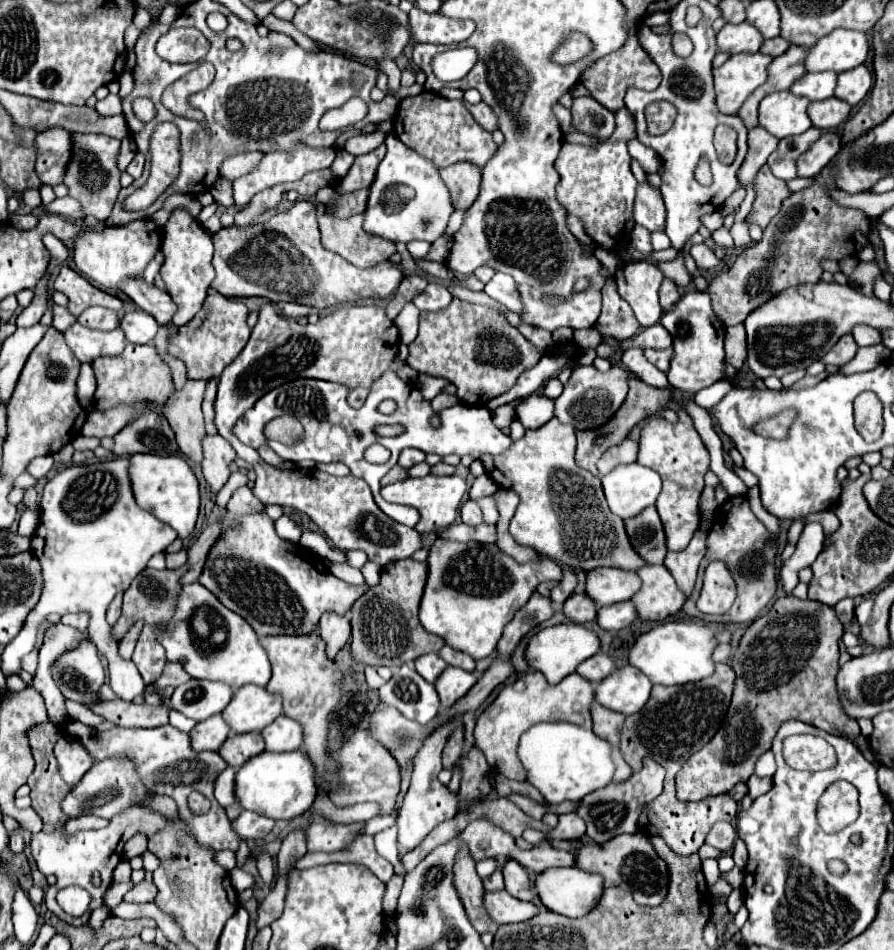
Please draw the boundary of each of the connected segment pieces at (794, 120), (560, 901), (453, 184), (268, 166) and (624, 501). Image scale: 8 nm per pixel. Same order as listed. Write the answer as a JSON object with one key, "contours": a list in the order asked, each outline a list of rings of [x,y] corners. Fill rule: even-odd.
{"contours":[[[[789,91],[771,93],[759,105],[759,125],[779,139],[801,135],[811,127],[807,105],[809,99],[789,95]]],[[[577,867],[545,869],[535,879],[535,891],[537,891],[541,903],[547,909],[551,909],[553,913],[559,913],[559,915],[565,915],[565,917],[583,917],[601,899],[603,879],[599,875],[595,875],[595,873],[587,873],[587,871],[577,869]]],[[[455,163],[445,169],[439,169],[443,183],[449,187],[455,211],[469,209],[479,195],[481,171],[471,163]]],[[[295,147],[291,151],[275,151],[275,153],[269,153],[269,155],[263,155],[261,159],[261,165],[259,169],[255,169],[253,173],[249,175],[243,175],[239,179],[233,181],[233,191],[235,191],[235,207],[241,209],[245,207],[251,197],[267,187],[273,187],[278,183],[287,183],[287,181],[297,181],[301,179],[305,173],[309,171],[315,171],[315,169],[325,169],[325,167],[331,167],[335,159],[335,149],[311,149],[311,147]]],[[[639,463],[617,465],[601,481],[609,509],[621,519],[635,517],[649,505],[655,505],[661,493],[661,477]]]]}

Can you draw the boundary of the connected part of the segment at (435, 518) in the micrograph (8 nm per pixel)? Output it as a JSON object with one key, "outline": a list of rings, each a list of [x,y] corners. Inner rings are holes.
{"outline":[[[427,475],[427,477],[421,477],[421,479],[411,479],[409,477],[409,479],[391,483],[391,485],[381,489],[381,497],[385,501],[399,503],[399,505],[411,505],[419,511],[421,519],[415,527],[419,533],[435,533],[441,527],[449,527],[457,517],[457,511],[459,511],[459,505],[463,501],[465,493],[467,493],[467,483],[459,475],[449,475],[449,477]]]}

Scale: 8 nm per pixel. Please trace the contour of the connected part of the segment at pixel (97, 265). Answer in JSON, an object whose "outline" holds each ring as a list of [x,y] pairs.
{"outline":[[[151,219],[133,221],[125,227],[103,227],[103,229],[87,229],[75,239],[73,261],[77,269],[95,285],[105,289],[117,289],[123,277],[141,275],[147,263],[153,259],[155,251],[161,245],[163,229],[159,229]]]}

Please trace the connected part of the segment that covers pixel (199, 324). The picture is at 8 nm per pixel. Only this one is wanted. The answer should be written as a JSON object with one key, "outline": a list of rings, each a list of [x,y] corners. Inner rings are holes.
{"outline":[[[209,289],[209,295],[201,307],[201,311],[185,325],[177,327],[173,321],[165,323],[169,331],[169,347],[167,353],[171,357],[181,359],[187,365],[189,379],[203,379],[219,377],[223,369],[243,351],[245,343],[249,341],[251,329],[247,327],[247,307],[237,301],[221,295],[219,291]]]}

